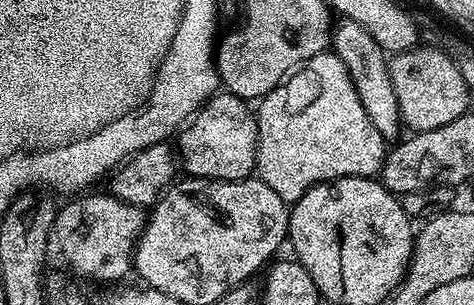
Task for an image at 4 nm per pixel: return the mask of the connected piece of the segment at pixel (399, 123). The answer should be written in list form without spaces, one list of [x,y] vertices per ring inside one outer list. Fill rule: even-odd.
[[[344,18],[334,24],[329,47],[339,58],[341,65],[345,65],[357,89],[357,97],[361,97],[361,105],[365,105],[365,114],[369,116],[369,121],[373,121],[373,129],[381,133],[384,144],[394,144],[404,134],[405,124],[397,105],[397,93],[393,93],[393,81],[389,77],[388,52],[381,45],[377,45],[377,41],[369,37],[368,31],[357,25],[357,21]]]

